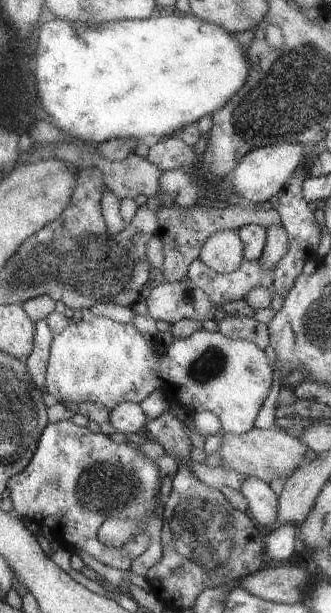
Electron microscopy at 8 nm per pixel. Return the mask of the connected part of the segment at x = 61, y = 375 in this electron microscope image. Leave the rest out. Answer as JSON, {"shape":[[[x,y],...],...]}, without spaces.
{"shape":[[[89,310],[84,311],[84,316],[81,318],[80,322],[75,320],[63,334],[56,335],[52,346],[52,356],[49,364],[49,384],[47,384],[47,388],[48,391],[51,394],[54,394],[61,403],[64,403],[65,400],[76,403],[101,402],[103,403],[103,406],[106,406],[109,409],[121,404],[121,402],[129,401],[140,403],[145,397],[149,396],[151,392],[155,392],[155,390],[163,390],[168,397],[168,401],[172,403],[175,402],[191,414],[201,413],[203,411],[215,412],[221,419],[221,428],[225,430],[225,433],[241,436],[253,429],[253,422],[255,422],[255,418],[257,418],[257,414],[259,414],[261,405],[265,402],[264,399],[267,398],[267,395],[269,394],[271,382],[273,382],[273,368],[271,368],[271,364],[269,364],[269,358],[267,358],[267,354],[265,354],[264,350],[261,350],[256,344],[251,344],[251,342],[229,338],[219,331],[209,332],[205,329],[201,329],[187,338],[175,339],[172,345],[163,348],[158,343],[149,344],[143,337],[143,334],[141,334],[133,324],[121,324],[121,322],[111,320],[111,318],[95,316],[95,314]]]}

